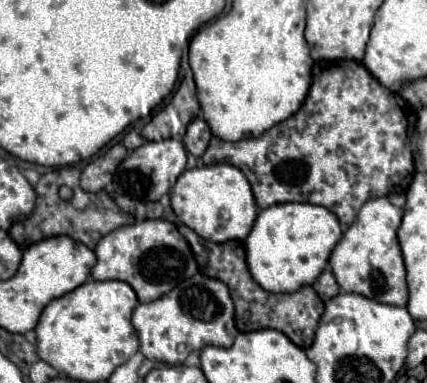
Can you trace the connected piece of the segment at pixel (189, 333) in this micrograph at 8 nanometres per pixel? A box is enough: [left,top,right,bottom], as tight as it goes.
[133,273,237,365]

